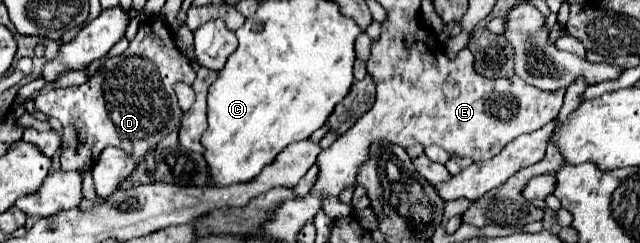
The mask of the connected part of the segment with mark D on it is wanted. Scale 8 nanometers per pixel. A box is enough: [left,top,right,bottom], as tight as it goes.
[35,18,194,202]

